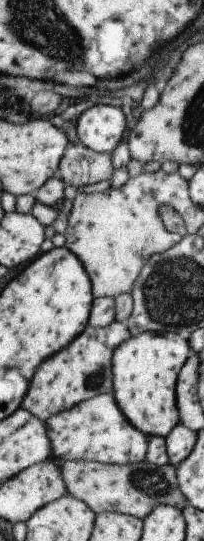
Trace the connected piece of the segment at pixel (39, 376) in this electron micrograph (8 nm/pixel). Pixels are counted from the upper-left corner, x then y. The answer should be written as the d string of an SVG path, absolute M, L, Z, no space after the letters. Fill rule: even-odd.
M113 322L104 328L89 325L67 348L52 355L36 369L22 407L46 422L51 416L73 409L82 401L114 393L114 356L117 348L134 335L126 322Z

